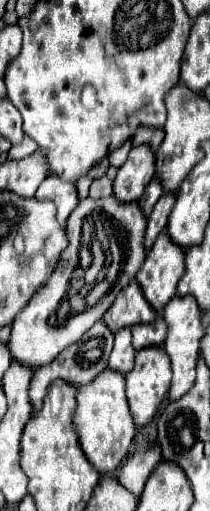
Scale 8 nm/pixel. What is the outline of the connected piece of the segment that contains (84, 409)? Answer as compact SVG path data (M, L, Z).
M106 368L94 382L80 388L76 402L78 404L76 404L72 422L74 422L84 456L100 474L114 472L126 458L132 446L132 440L136 436L136 424L128 410L124 376Z

